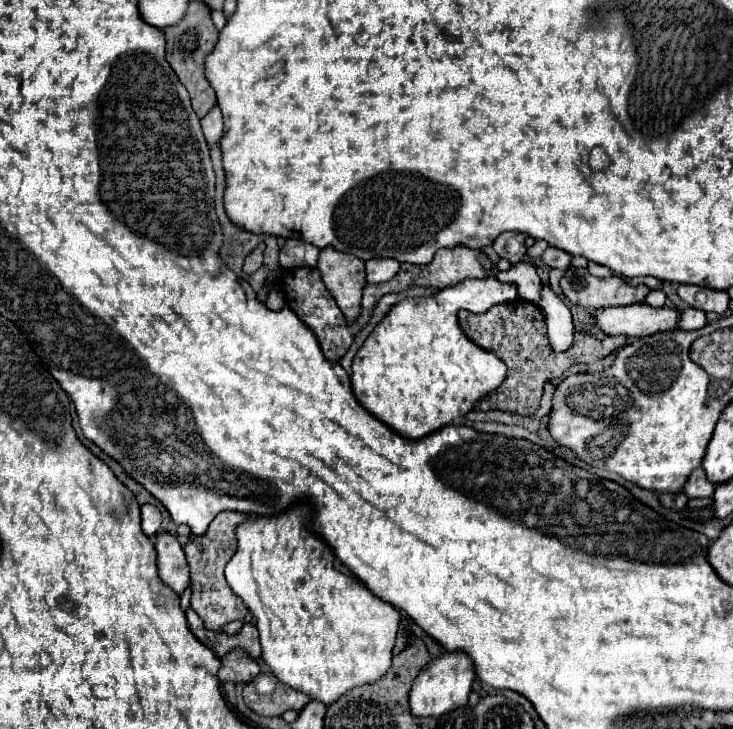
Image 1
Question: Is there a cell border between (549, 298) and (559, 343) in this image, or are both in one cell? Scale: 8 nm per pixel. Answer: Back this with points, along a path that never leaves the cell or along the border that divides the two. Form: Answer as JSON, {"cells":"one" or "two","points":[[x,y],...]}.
{"cells":"one","points":[[557,321]]}

